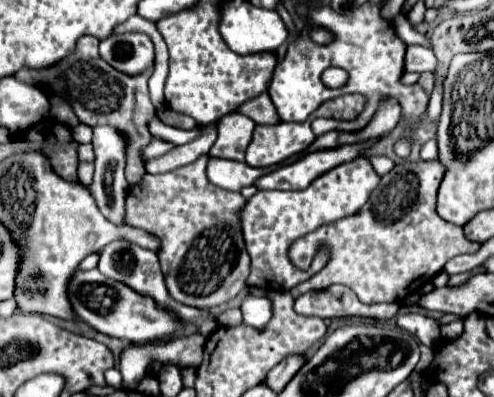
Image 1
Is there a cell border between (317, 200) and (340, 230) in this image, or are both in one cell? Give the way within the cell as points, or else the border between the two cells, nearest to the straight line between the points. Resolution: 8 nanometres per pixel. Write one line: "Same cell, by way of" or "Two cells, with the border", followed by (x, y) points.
Two cells, with the border (289, 253), (291, 245), (297, 239), (316, 231), (323, 225), (356, 215), (357, 211), (365, 206), (371, 193), (377, 188)

